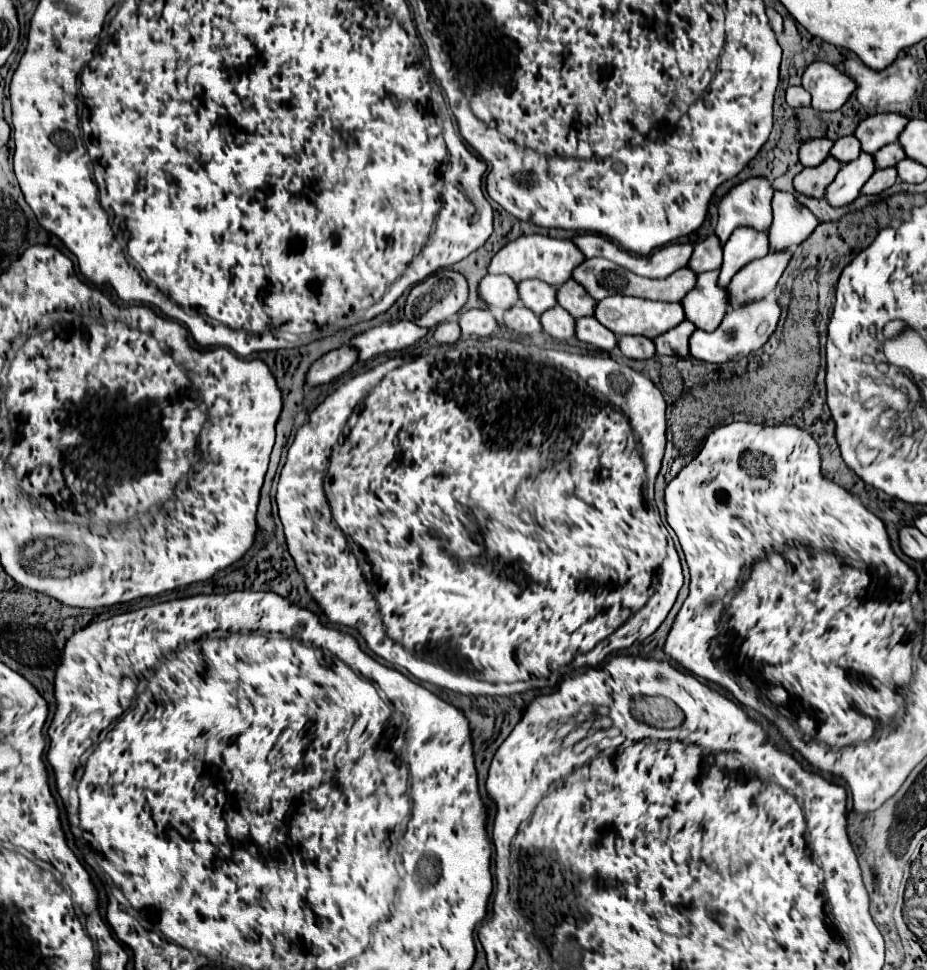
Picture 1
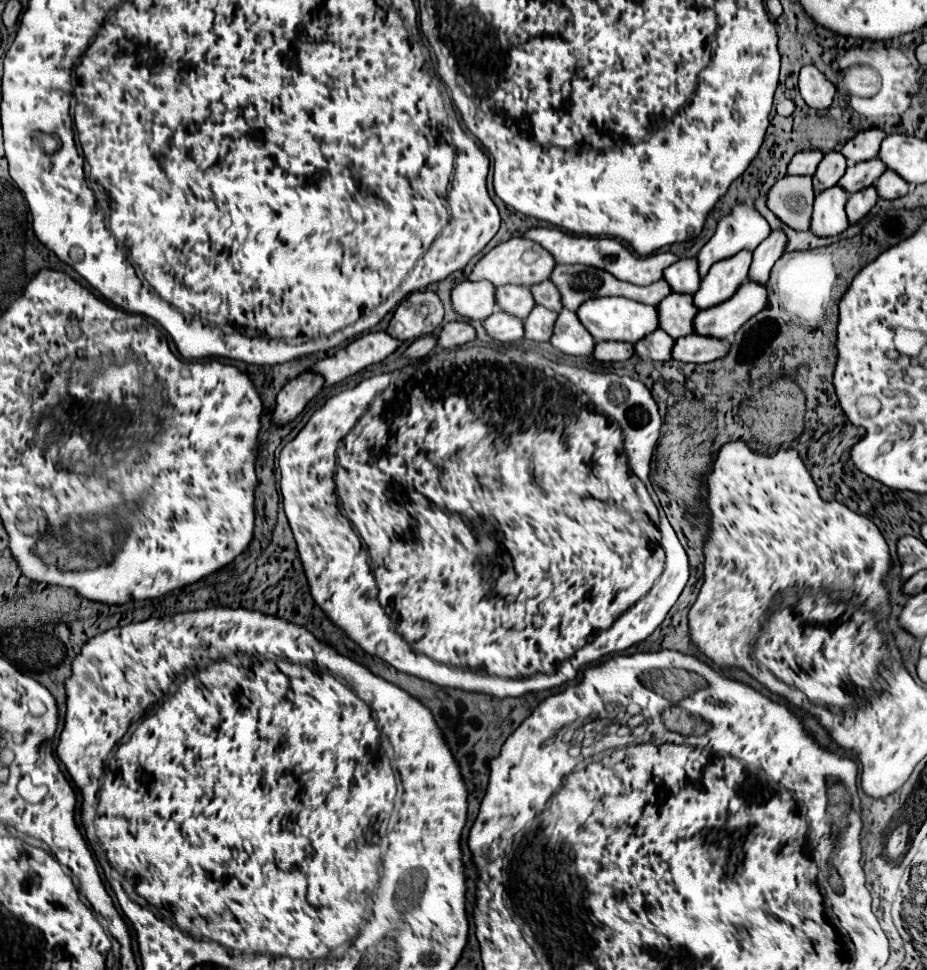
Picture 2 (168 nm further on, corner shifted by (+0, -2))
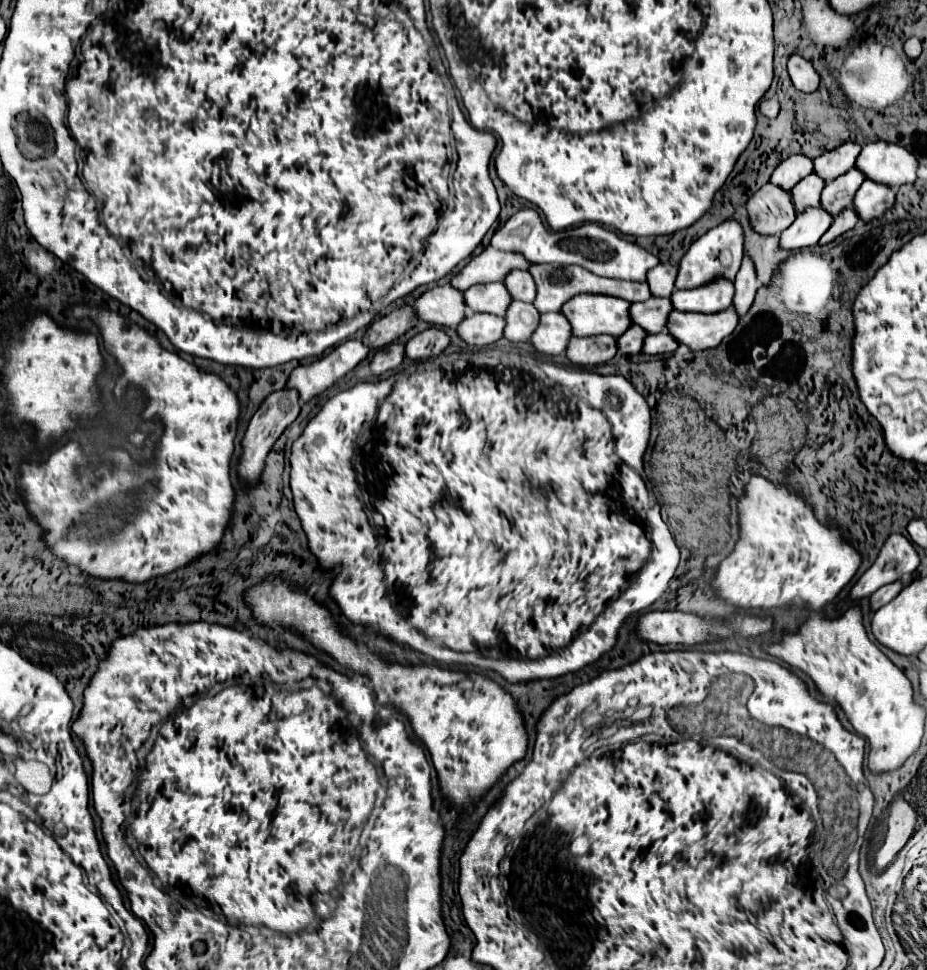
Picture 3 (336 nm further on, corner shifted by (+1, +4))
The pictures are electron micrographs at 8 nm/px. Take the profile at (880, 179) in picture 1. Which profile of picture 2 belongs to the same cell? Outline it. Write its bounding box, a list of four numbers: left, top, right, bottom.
[846,186,878,224]

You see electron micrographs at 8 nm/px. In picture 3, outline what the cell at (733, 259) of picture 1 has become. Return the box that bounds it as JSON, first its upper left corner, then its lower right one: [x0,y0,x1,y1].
[671,278,735,314]

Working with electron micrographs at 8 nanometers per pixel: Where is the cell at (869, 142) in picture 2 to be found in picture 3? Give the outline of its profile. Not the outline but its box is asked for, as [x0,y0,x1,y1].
[815,140,863,180]

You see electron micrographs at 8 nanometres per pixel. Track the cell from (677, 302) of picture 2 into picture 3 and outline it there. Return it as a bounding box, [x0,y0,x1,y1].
[633,296,673,334]

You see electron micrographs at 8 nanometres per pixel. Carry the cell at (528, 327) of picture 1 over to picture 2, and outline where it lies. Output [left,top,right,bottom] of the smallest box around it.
[482,310,524,342]

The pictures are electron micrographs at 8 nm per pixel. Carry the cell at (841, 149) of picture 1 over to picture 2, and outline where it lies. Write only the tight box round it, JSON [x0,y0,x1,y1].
[812,152,846,194]

